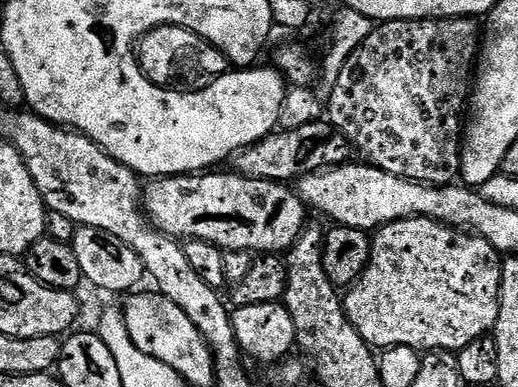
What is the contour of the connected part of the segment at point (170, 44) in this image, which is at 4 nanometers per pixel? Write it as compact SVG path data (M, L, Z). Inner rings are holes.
M154 26L139 43L139 61L142 70L156 86L179 90L175 80L183 74L183 92L203 90L207 87L207 76L215 75L215 72L222 75L223 68L231 68L230 62L223 62L219 50L182 26Z

